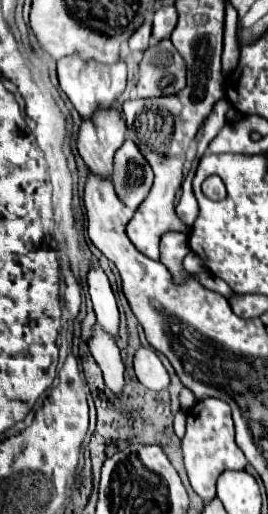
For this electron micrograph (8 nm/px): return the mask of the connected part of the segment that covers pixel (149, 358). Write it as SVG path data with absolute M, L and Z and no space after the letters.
M141 347L135 353L135 375L151 391L163 391L169 387L169 373L155 355L155 351Z

